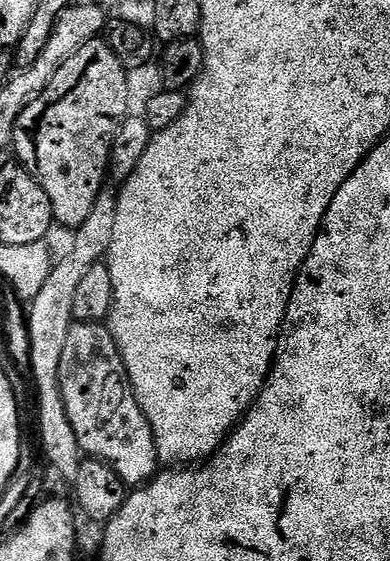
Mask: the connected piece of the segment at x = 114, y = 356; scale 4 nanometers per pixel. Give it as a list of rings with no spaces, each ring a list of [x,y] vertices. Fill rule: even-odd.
[[[82,320],[72,325],[59,369],[59,386],[80,443],[143,442],[146,438],[148,441],[151,422],[131,386],[131,377],[110,325]]]

